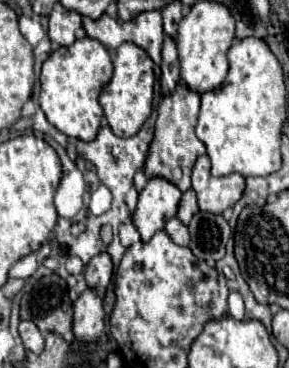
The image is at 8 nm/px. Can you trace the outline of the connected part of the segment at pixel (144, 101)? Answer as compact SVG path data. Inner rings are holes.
M123 43L115 53L113 77L103 87L101 97L99 97L99 103L107 117L107 123L117 137L131 137L141 129L141 125L145 123L145 119L151 113L155 81L151 57L147 57L147 53L143 53L143 49L139 49L137 45Z

